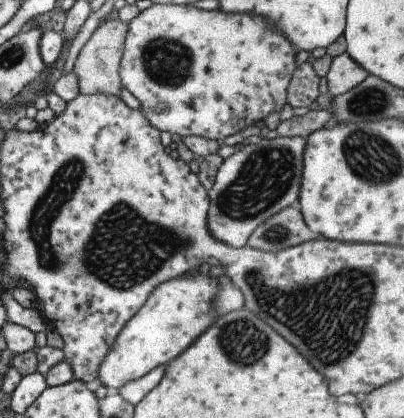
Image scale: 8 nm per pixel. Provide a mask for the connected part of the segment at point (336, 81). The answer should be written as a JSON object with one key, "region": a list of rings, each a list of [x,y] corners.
{"region":[[[343,52],[331,58],[331,64],[325,75],[327,91],[332,98],[335,98],[362,83],[368,74],[346,52]]]}

